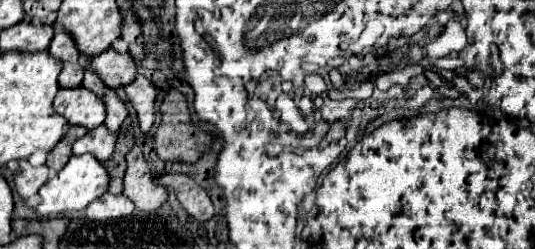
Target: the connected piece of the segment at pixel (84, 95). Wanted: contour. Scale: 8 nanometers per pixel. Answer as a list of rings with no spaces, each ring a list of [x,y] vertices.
[[[84,87],[60,89],[54,99],[54,109],[66,117],[68,125],[84,125],[88,131],[104,123],[104,103]]]

